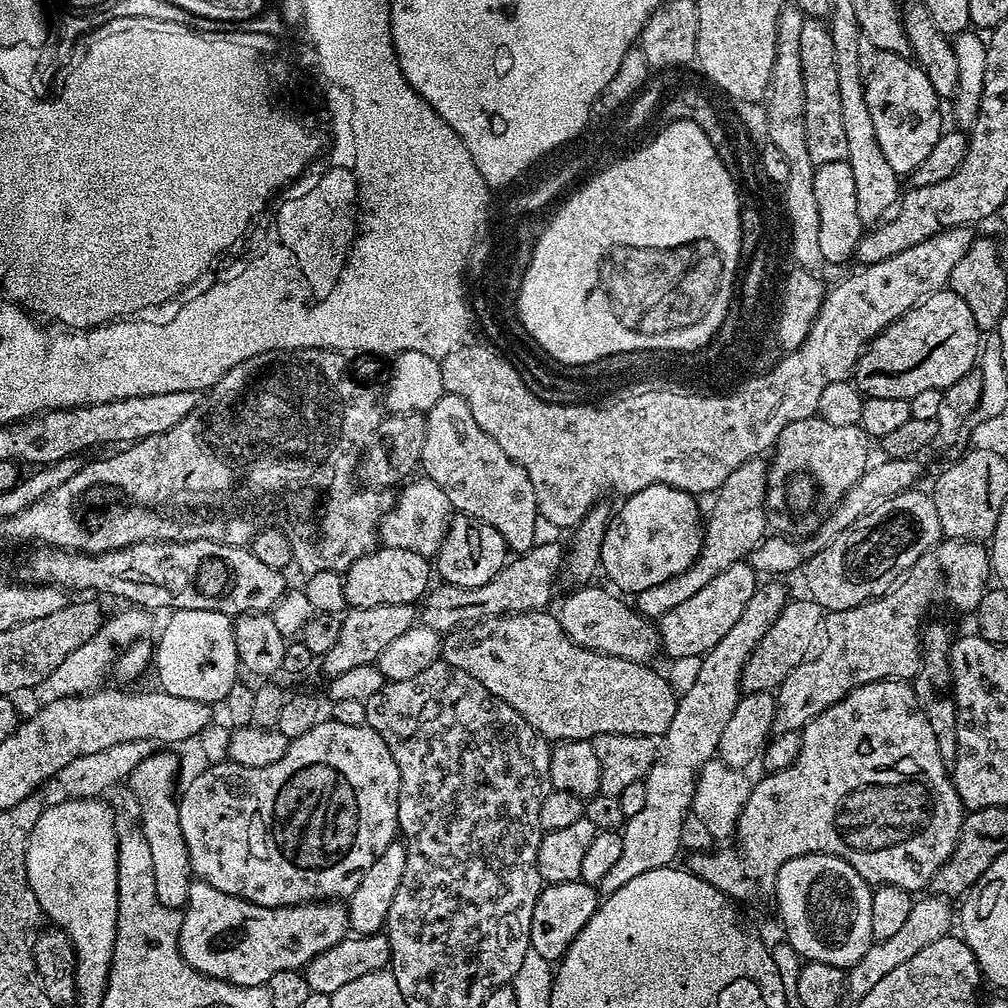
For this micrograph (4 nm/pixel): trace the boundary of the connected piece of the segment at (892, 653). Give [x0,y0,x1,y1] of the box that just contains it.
[772,538,990,732]

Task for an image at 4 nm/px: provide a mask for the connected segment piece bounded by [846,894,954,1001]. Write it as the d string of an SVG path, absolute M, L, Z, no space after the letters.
M924 895L913 899L912 909L906 918L906 922L896 933L890 938L872 943L866 950L866 954L862 954L862 958L858 958L858 962L854 962L851 968L847 969L846 992L849 997L852 996L853 1001L858 1001L866 994L870 994L870 989L877 982L882 982L882 978L886 978L886 974L890 974L890 970L894 970L894 966L902 966L902 962L914 958L914 954L918 954L918 950L923 950L930 942L938 942L938 938L949 935L951 928L948 927L951 924L953 927L954 924L953 905L951 908L948 905L951 903L943 896Z

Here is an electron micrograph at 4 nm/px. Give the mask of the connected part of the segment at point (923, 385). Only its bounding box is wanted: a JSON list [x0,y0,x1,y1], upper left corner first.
[854,290,981,401]

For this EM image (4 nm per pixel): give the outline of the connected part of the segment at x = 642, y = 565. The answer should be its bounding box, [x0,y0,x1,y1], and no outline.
[600,484,704,594]

